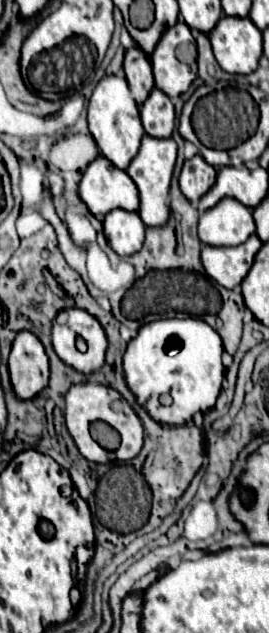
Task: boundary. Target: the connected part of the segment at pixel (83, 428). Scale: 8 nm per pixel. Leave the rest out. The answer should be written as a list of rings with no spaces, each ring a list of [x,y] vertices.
[[[83,382],[83,384],[73,384],[65,396],[67,408],[65,408],[65,422],[67,422],[67,430],[73,436],[79,452],[97,464],[105,464],[109,462],[113,456],[109,450],[101,448],[89,434],[89,424],[93,420],[103,420],[107,424],[111,424],[119,434],[121,434],[121,446],[115,450],[115,458],[117,460],[131,460],[135,458],[141,448],[143,448],[143,424],[139,420],[139,416],[135,414],[135,410],[129,406],[129,402],[111,386],[105,384],[91,384],[91,382]]]

